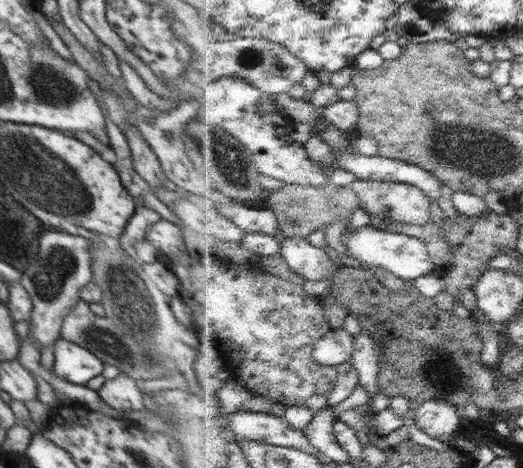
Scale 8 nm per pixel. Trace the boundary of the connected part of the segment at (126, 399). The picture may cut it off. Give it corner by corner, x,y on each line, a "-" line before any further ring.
121,370
114,379
105,380
96,392
106,404
119,411
140,410
146,404
138,381
129,377
126,370

